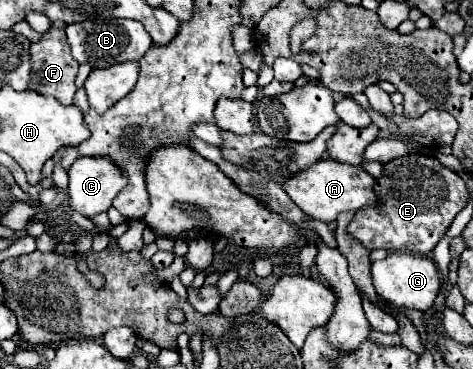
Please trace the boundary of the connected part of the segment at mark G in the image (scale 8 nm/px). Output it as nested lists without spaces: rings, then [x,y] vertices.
[[[390,252],[384,260],[372,264],[372,278],[376,292],[388,302],[398,308],[412,308],[412,310],[430,310],[438,292],[440,292],[440,274],[436,264],[430,258],[408,254],[408,252]]]

